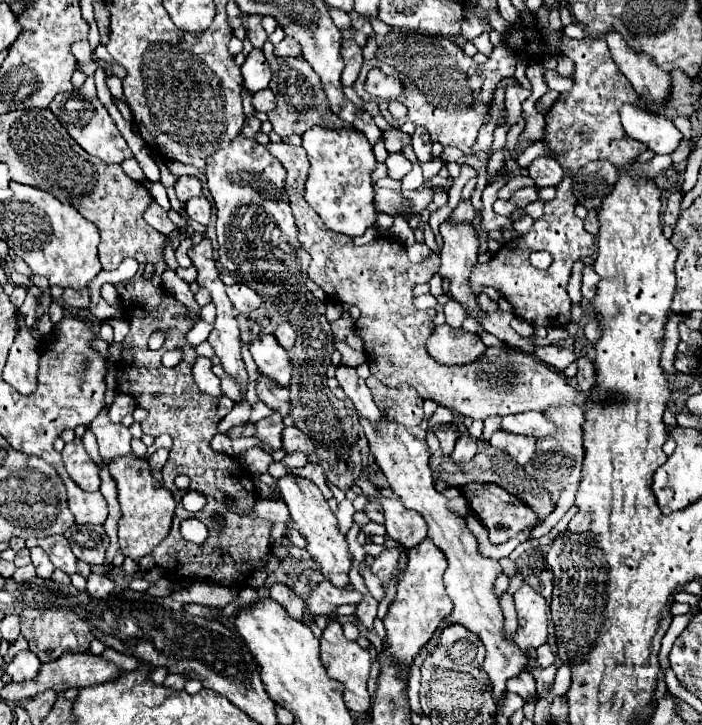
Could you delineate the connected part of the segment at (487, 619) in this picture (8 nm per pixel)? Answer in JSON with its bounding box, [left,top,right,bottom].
[360,419,528,703]

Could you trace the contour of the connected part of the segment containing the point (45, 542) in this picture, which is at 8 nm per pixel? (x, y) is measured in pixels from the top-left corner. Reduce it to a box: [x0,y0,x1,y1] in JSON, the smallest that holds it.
[28,535,78,575]

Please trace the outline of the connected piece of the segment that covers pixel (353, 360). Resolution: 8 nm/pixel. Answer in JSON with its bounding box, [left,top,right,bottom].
[334,343,366,367]

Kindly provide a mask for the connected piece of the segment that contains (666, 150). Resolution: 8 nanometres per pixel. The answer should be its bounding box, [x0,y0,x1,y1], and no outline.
[620,103,682,155]

